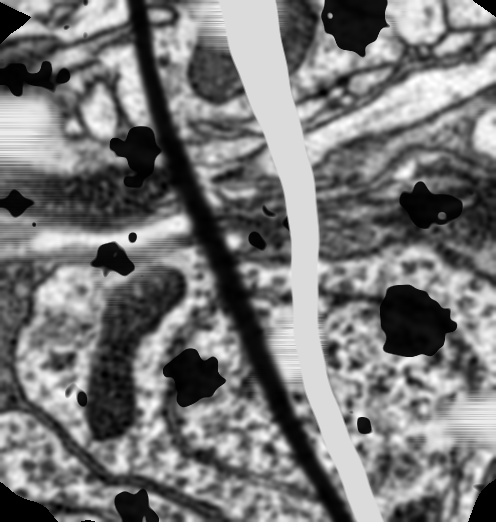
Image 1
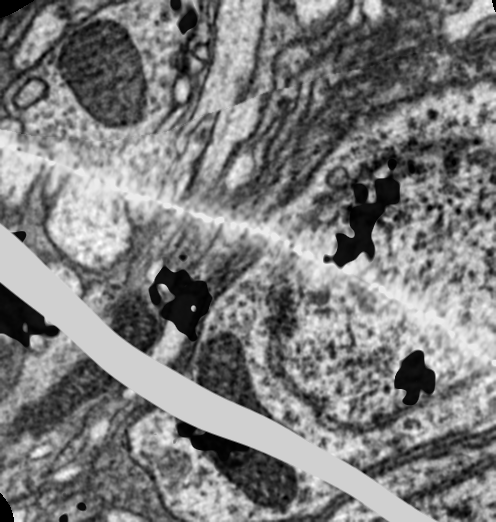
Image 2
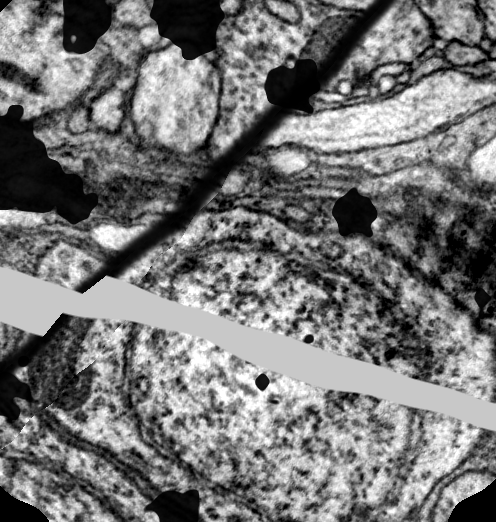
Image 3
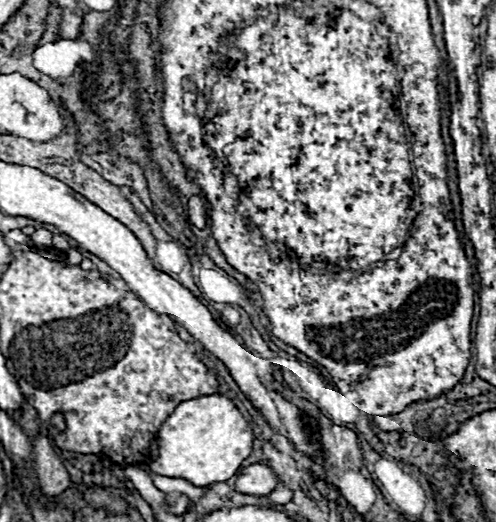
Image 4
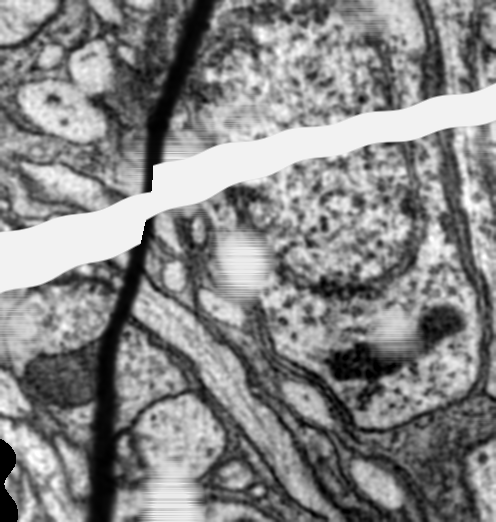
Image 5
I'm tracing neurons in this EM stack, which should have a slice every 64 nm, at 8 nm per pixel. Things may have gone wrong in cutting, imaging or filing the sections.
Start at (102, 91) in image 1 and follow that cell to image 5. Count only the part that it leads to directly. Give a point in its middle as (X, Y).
(233, 476)

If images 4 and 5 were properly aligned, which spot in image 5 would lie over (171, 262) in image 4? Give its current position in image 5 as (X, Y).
(169, 285)

